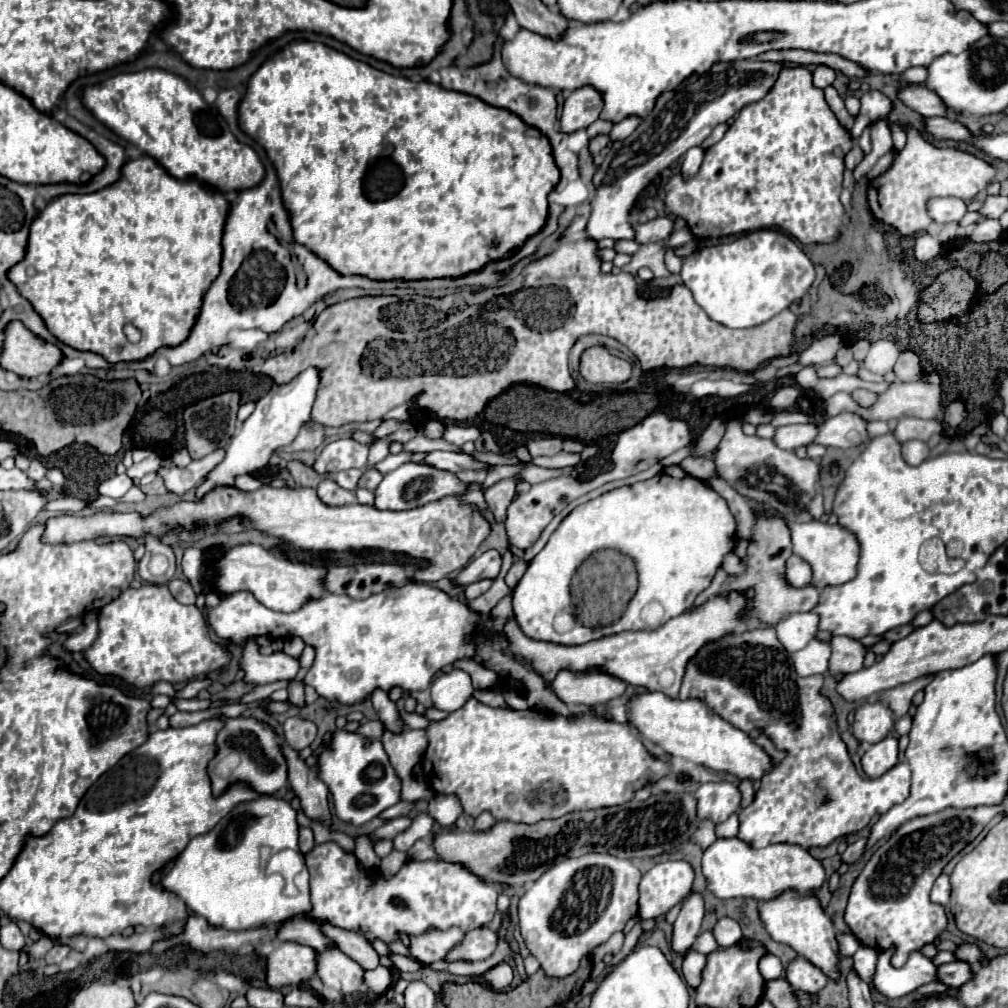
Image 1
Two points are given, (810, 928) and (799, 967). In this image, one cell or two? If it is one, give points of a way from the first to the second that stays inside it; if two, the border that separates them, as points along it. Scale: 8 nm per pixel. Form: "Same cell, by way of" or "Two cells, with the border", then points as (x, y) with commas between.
Two cells, with the border (799, 955), (820, 968), (826, 976), (829, 976), (829, 979)

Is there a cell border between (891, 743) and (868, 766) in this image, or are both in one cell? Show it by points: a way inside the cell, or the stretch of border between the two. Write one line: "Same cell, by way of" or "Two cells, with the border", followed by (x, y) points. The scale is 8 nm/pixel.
Same cell, by way of (889, 763), (873, 771)

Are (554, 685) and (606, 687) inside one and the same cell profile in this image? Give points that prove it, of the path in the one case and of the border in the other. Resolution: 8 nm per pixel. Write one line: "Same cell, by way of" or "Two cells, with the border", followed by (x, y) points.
Same cell, by way of (581, 680)

